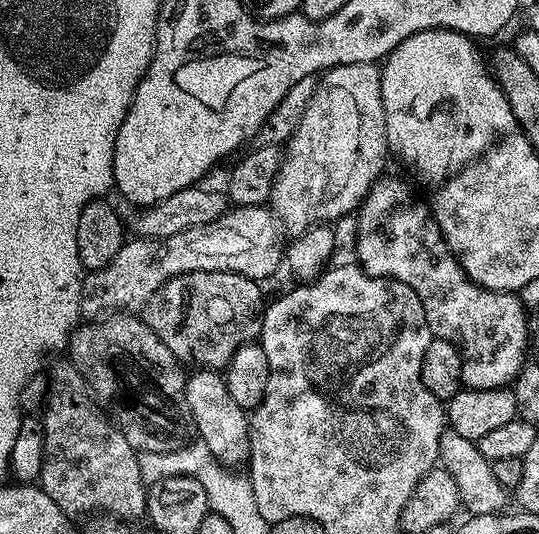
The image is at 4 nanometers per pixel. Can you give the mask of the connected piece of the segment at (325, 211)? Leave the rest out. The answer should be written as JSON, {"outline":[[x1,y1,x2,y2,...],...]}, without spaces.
{"outline":[[339,64,318,77,315,93,301,115,300,124,285,144,269,201,270,211,286,231,287,228,291,231,292,237,320,222,334,222,352,215,362,205,367,191,384,175,383,159,389,156,389,149,379,74,375,64]]}

